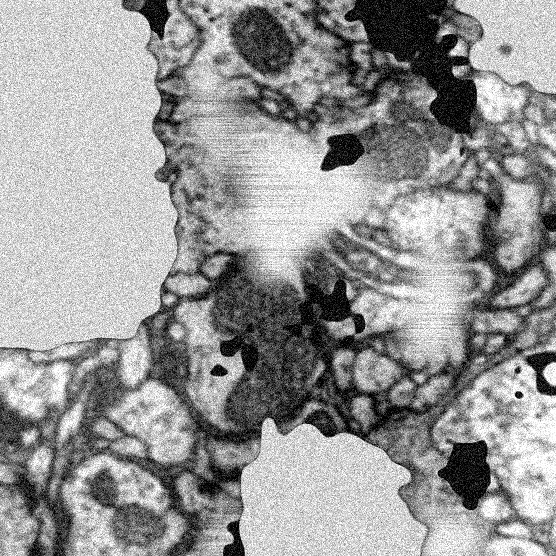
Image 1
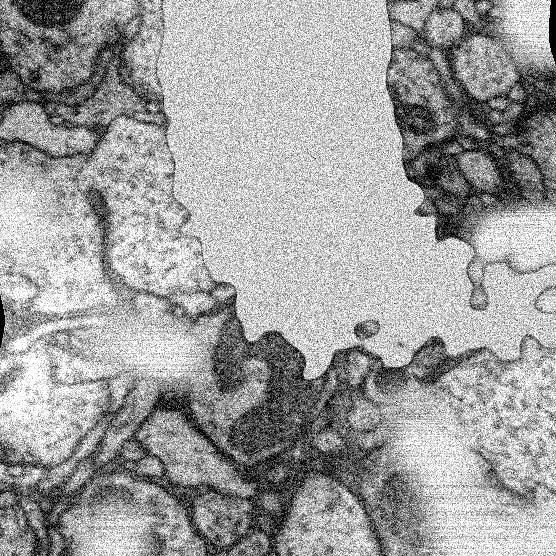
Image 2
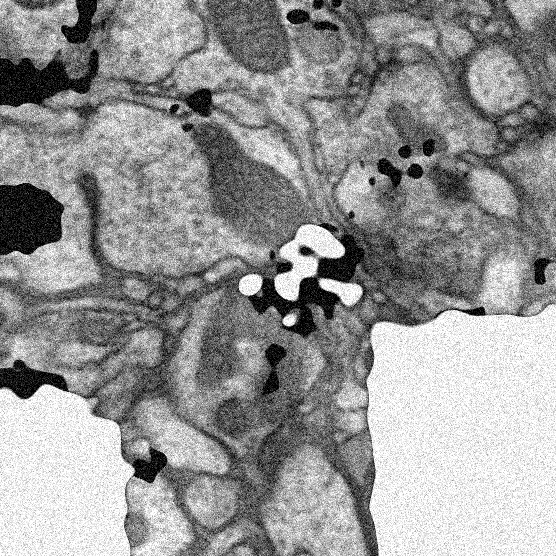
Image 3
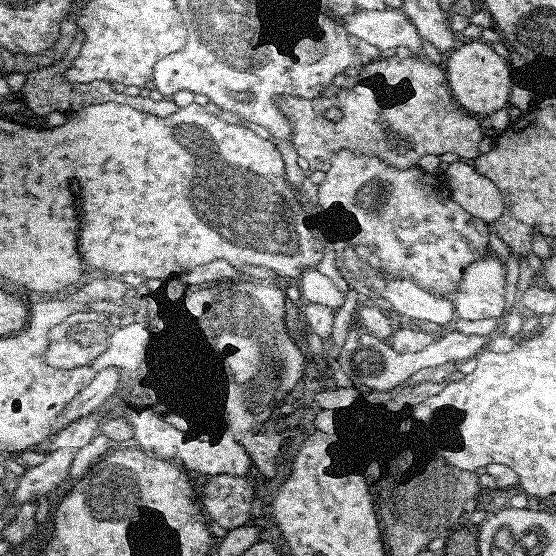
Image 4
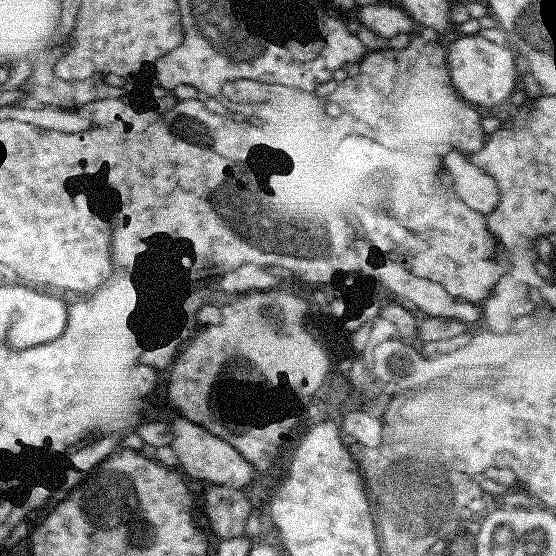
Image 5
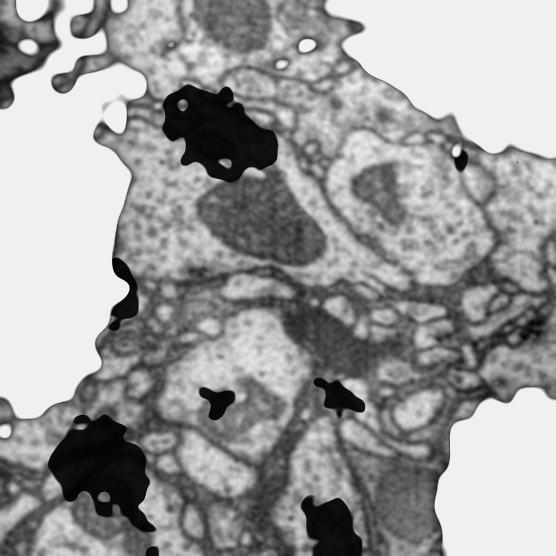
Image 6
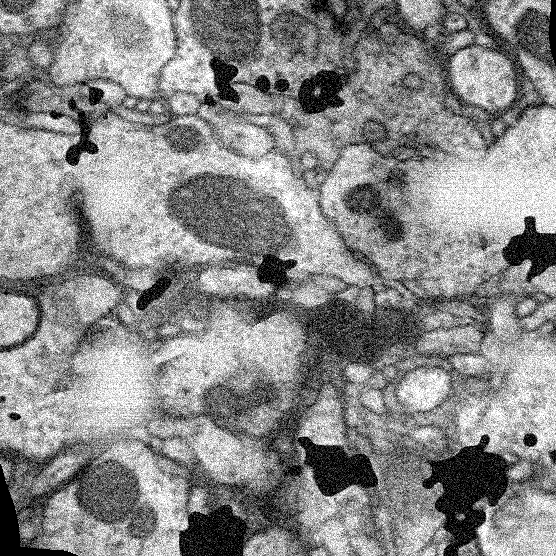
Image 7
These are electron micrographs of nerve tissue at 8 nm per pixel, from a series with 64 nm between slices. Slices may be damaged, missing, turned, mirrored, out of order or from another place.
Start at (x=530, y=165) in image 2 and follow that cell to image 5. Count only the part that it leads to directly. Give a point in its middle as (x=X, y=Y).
(x=546, y=250)

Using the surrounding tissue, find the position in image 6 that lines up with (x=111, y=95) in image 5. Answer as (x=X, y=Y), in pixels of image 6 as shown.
(x=137, y=111)

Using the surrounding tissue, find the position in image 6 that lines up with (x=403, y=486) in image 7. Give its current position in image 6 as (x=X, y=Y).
(x=398, y=502)

